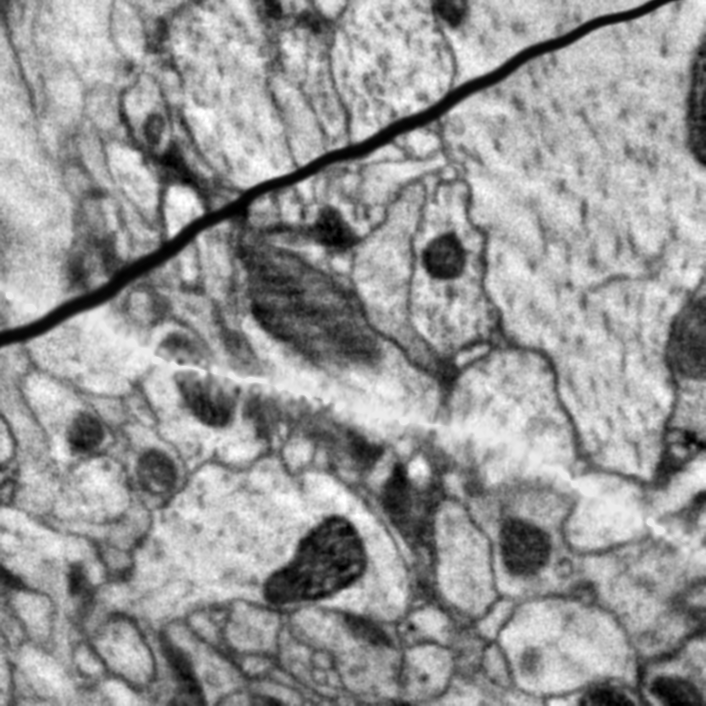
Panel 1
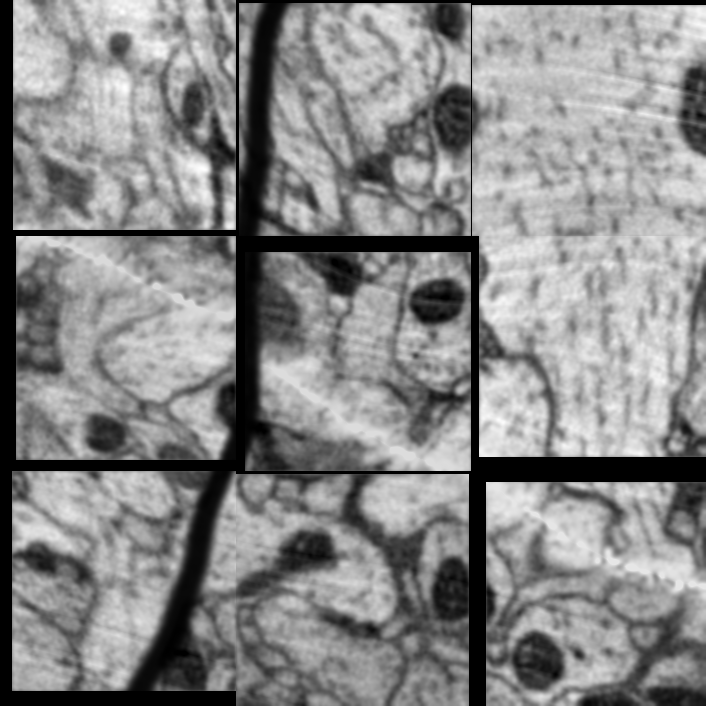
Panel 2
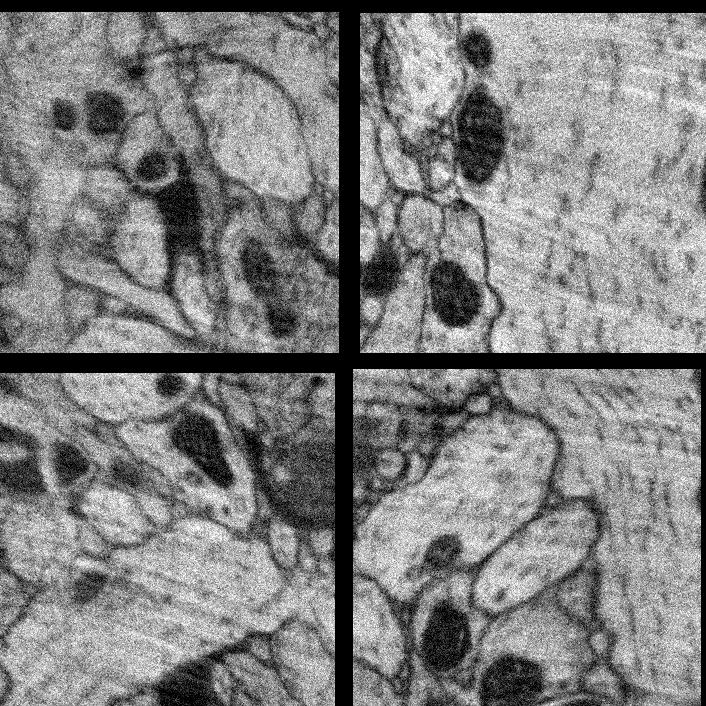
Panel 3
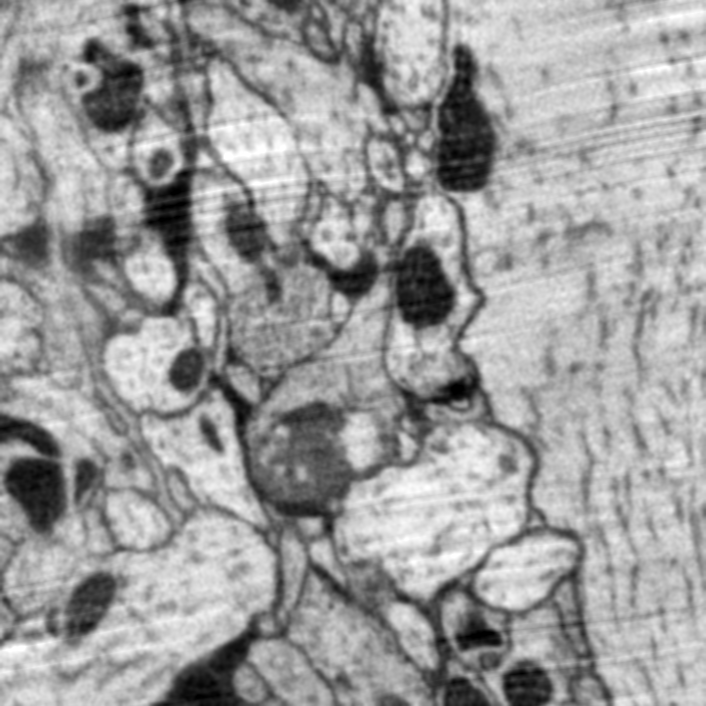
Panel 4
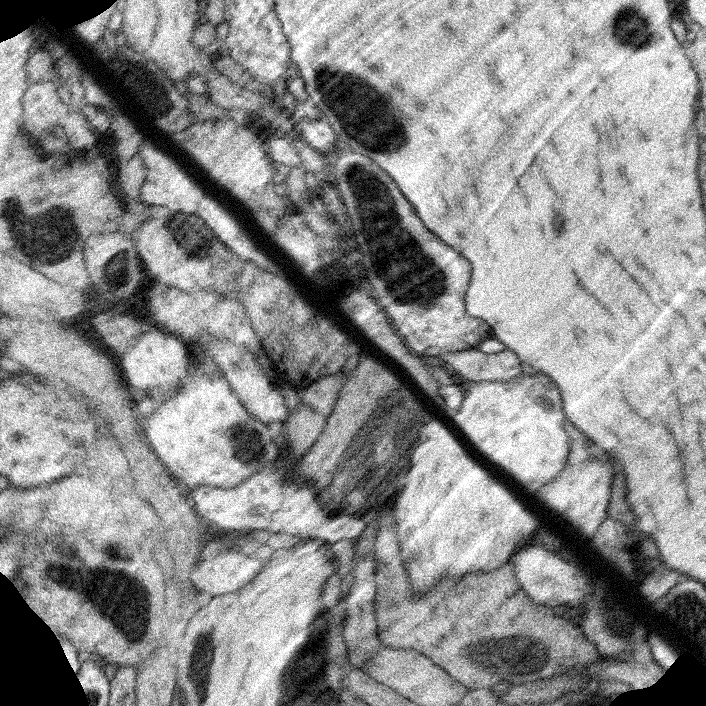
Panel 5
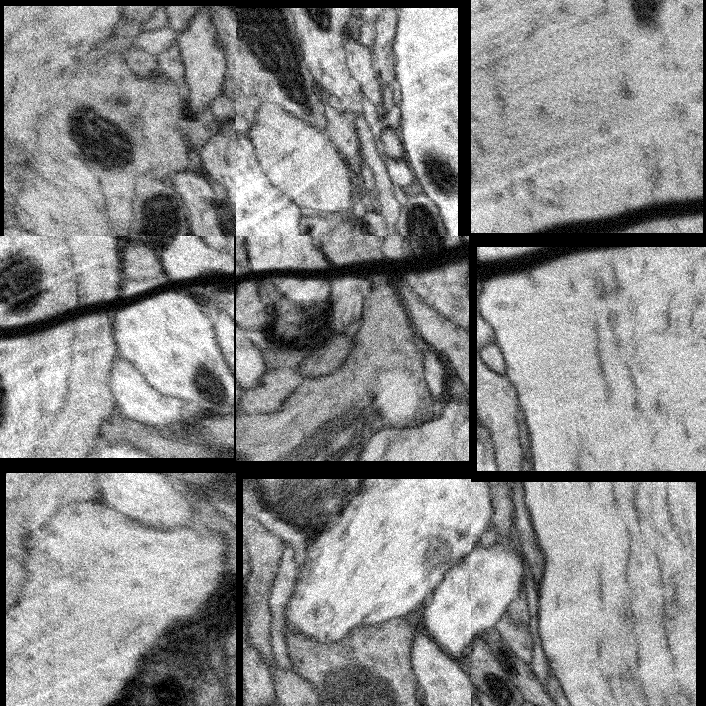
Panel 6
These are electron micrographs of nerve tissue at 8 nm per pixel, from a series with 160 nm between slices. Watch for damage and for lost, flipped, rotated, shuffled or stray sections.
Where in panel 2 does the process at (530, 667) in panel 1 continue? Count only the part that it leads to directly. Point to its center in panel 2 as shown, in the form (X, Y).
(570, 643)

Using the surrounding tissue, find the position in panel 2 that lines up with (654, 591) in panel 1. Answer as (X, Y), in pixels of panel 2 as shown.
(660, 592)

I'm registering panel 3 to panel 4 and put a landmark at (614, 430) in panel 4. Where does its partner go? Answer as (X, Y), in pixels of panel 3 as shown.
(618, 419)

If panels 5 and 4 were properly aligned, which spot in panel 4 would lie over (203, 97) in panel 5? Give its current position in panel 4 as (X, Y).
(345, 59)

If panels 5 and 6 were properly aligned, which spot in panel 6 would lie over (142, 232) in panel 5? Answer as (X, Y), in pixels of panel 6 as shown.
(194, 193)

